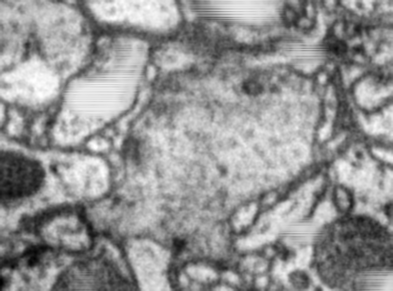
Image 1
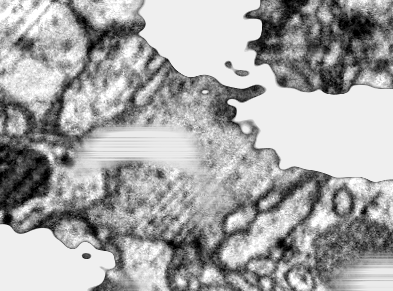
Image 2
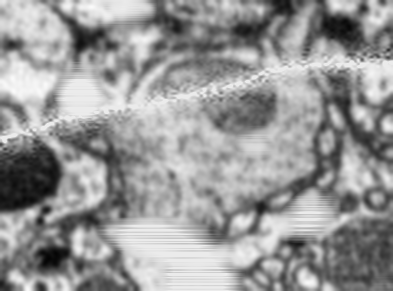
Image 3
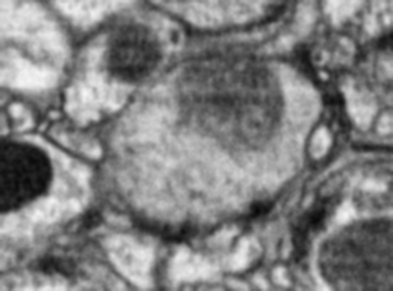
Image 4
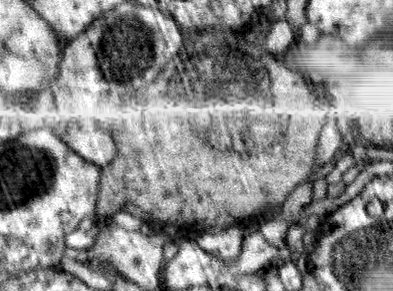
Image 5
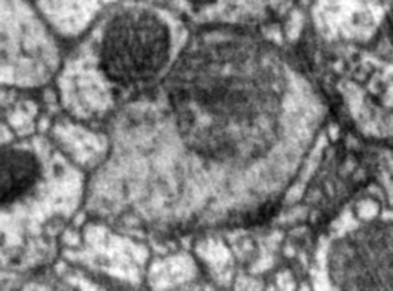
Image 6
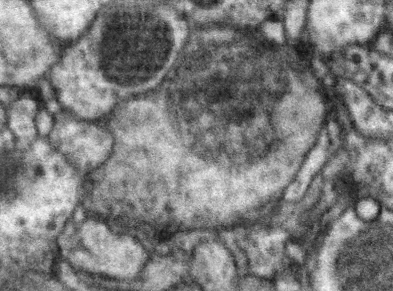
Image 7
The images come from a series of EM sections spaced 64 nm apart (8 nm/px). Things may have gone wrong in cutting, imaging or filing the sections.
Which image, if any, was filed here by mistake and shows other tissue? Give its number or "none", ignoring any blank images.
none

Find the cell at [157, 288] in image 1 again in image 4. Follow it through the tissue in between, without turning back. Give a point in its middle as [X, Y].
[135, 255]

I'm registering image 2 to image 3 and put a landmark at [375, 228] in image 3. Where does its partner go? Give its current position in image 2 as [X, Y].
[368, 229]

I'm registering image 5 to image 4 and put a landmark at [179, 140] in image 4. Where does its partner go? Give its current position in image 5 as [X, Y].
[187, 139]

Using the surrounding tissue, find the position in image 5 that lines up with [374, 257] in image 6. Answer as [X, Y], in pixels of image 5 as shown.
[382, 257]

